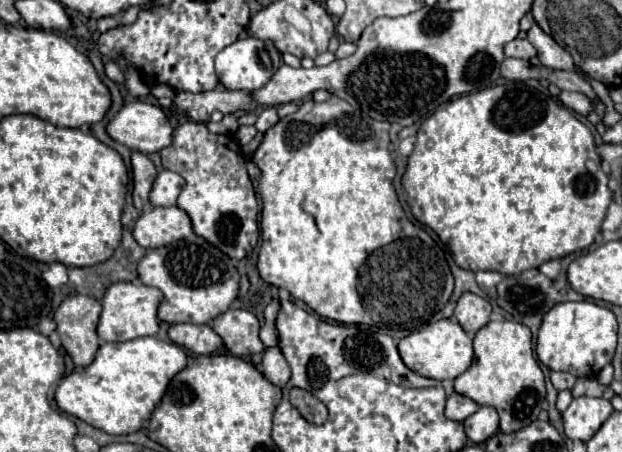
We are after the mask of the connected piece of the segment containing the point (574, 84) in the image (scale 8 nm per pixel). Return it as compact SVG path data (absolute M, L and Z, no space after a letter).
M551 70L551 82L555 82L561 90L573 90L573 92L581 92L585 94L593 106L595 106L595 112L603 118L605 114L605 104L599 100L599 96L593 92L593 88L589 86L589 82L581 76L577 76L575 72L561 72L561 70Z

